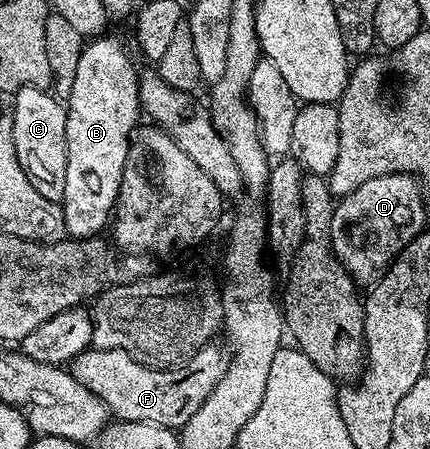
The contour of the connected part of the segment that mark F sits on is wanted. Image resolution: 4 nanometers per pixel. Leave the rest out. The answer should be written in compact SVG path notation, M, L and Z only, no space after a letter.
M214 342L206 344L195 354L192 361L194 372L188 372L190 370L185 367L156 368L135 360L122 348L98 349L93 346L69 361L68 371L76 378L76 382L80 382L80 386L99 396L106 403L107 409L113 415L114 412L118 415L115 417L119 421L152 422L156 426L178 430L190 421L190 412L204 406L208 394L212 394L226 373L227 353L222 353L216 345Z

